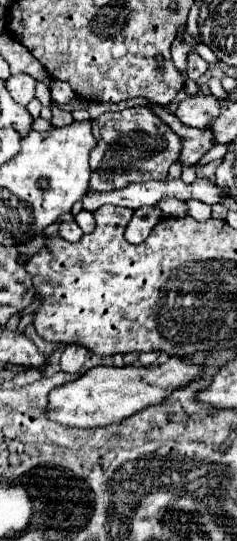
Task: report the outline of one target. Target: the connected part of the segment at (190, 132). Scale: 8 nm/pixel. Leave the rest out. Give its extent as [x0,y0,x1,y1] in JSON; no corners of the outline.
[152,105,214,167]

